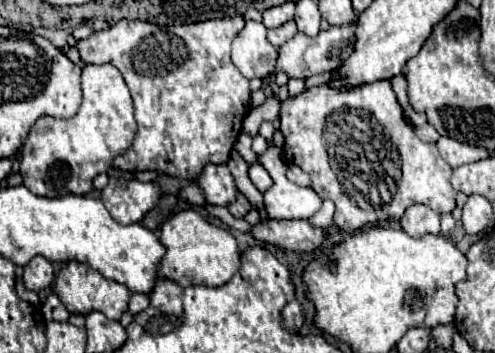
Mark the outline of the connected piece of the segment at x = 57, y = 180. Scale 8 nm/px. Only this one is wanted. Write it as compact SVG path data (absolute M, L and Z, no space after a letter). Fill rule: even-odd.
M88 64L82 70L82 92L84 98L76 116L40 118L26 138L20 174L24 176L24 186L38 196L56 198L66 194L88 194L94 176L106 172L114 156L130 148L136 134L130 92L114 66Z

